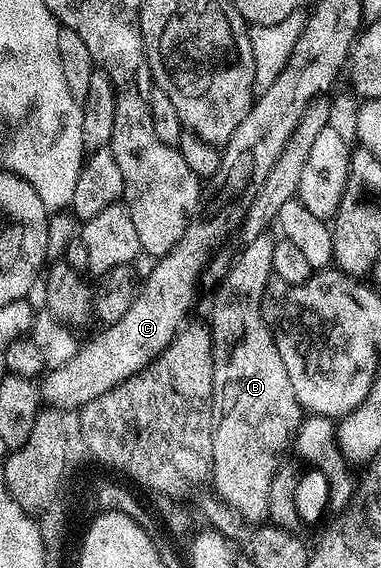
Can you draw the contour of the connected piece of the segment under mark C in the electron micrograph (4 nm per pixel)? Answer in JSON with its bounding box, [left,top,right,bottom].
[36,166,266,414]

